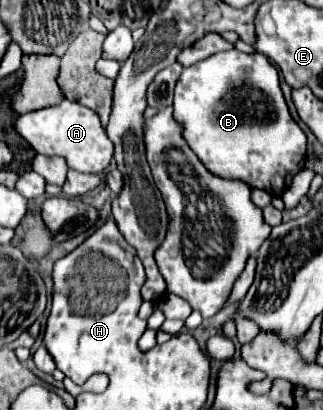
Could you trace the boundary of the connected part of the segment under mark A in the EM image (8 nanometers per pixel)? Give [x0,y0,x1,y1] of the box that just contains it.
[16,99,114,173]

